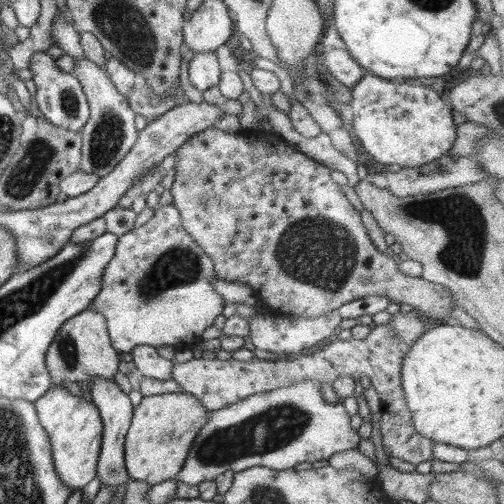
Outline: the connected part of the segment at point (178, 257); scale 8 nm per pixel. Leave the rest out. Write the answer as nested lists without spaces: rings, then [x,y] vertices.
[[[161,205],[148,222],[118,237],[112,260],[106,265],[102,288],[91,302],[106,319],[110,342],[120,352],[131,352],[138,345],[184,346],[201,340],[203,332],[222,314],[225,300],[213,289],[215,280],[212,259],[182,226],[179,210],[174,205]]]

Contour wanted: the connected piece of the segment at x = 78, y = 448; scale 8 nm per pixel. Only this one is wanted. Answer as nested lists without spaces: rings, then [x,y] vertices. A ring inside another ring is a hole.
[[[50,388],[36,400],[34,410],[40,426],[46,430],[52,449],[53,463],[60,480],[71,493],[82,490],[97,476],[97,464],[102,441],[102,420],[92,402],[83,397],[72,396],[65,388]]]

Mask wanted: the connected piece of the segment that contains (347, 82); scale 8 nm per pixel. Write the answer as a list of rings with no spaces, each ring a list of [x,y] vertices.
[[[325,49],[320,50],[320,56],[331,75],[348,88],[354,88],[365,75],[366,70],[350,56],[346,49],[331,49],[326,52]]]

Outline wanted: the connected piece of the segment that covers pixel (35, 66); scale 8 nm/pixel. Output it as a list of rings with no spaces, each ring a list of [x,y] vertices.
[[[46,50],[37,52],[30,61],[29,69],[32,70],[36,85],[36,106],[44,114],[44,119],[50,121],[50,124],[59,126],[61,129],[74,130],[78,134],[83,126],[88,122],[90,116],[89,102],[87,101],[85,91],[81,82],[73,73],[62,72],[57,66],[57,60],[50,57]]]

